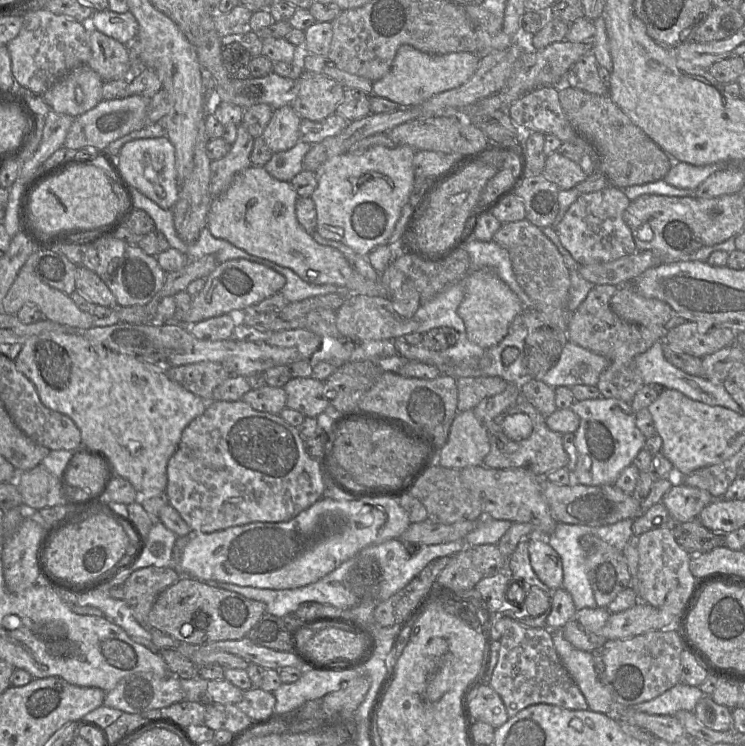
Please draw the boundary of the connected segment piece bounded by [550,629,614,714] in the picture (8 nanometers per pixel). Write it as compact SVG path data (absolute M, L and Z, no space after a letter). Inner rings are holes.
M562 629L550 630L552 633L553 644L559 655L559 658L569 675L580 688L587 701L589 709L594 712L608 714L609 711L614 708L614 701L608 688L598 678L592 653L575 648L564 638Z

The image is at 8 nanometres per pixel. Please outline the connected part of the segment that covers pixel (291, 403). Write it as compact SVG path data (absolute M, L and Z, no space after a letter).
M313 377L291 378L283 389L287 395L286 407L302 413L305 417L317 417L325 413L330 403L326 397L326 385Z

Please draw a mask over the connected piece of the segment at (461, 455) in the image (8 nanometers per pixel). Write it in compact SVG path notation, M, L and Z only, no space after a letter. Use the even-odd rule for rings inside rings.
M473 410L458 412L450 427L449 436L440 449L437 464L462 470L482 465L490 451L487 426L477 419Z

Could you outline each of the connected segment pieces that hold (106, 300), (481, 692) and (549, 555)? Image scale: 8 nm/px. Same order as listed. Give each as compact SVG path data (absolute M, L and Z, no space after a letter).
M77 266L75 275L76 290L82 293L93 304L116 309L117 299L106 283L94 271Z
M483 684L469 694L469 714L475 721L482 721L498 728L510 718L499 694Z
M529 537L529 557L538 578L551 591L563 586L563 568L560 555L543 537Z

